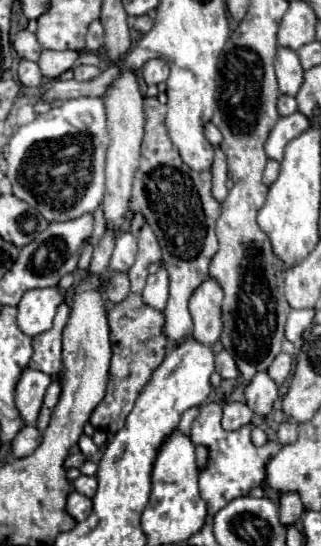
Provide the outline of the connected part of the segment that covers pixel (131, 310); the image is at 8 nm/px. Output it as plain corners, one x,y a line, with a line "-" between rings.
147,224
141,228
137,240
139,240
139,254
137,254
135,264
129,270
131,292
123,302
115,304
113,310
107,314
109,338
111,338
111,348
113,348
107,394
89,418
89,422
97,430
103,430
107,434
115,434
125,426
125,418
133,410
135,398
139,396
141,388
147,384
151,372
163,362
163,358
167,354
167,338
163,338
163,312
153,310
151,306
147,306
141,300
141,290
149,276
149,272
147,272
149,264
161,262
161,246
159,246
153,230

